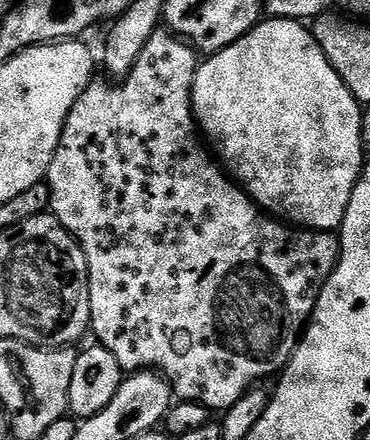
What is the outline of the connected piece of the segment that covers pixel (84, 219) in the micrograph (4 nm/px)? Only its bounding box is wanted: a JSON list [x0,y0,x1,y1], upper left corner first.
[45,30,341,413]

